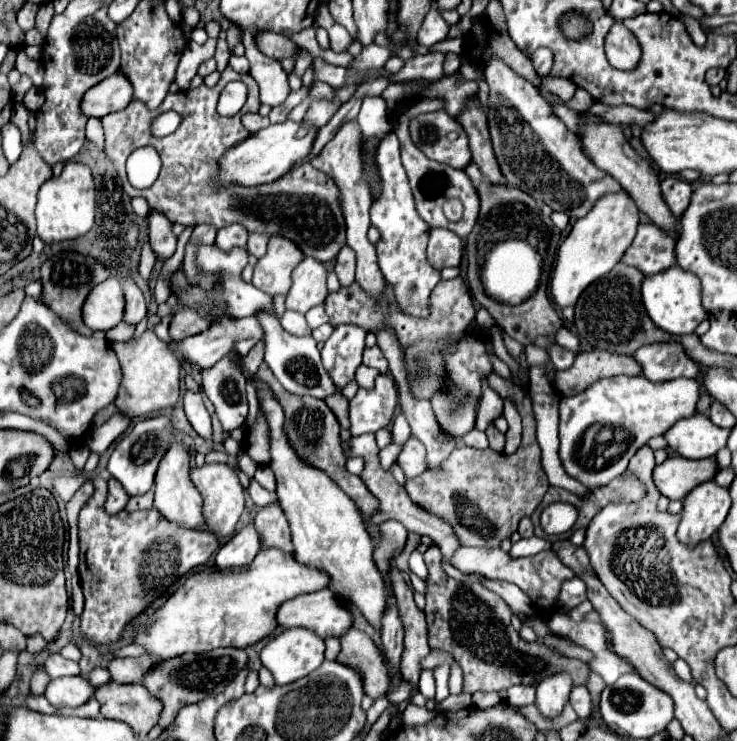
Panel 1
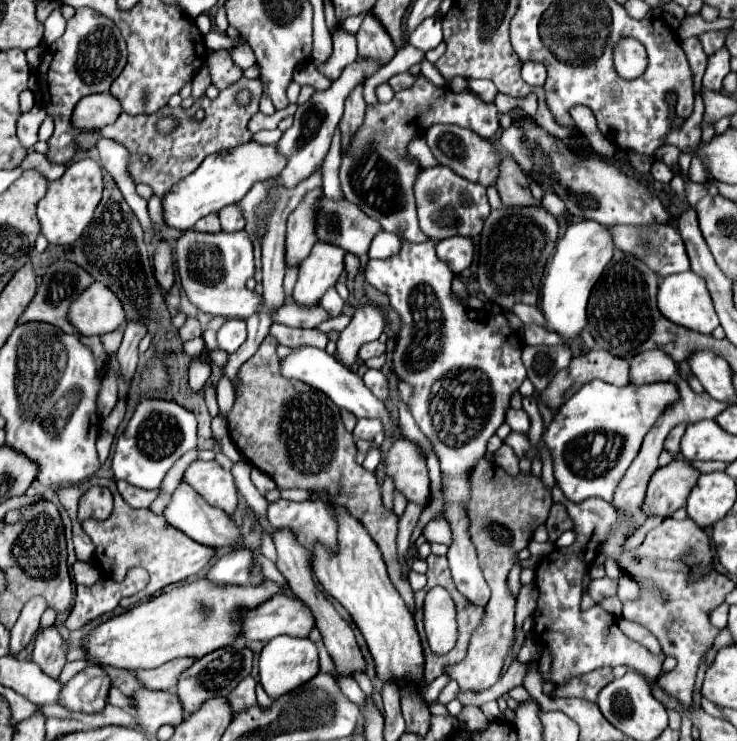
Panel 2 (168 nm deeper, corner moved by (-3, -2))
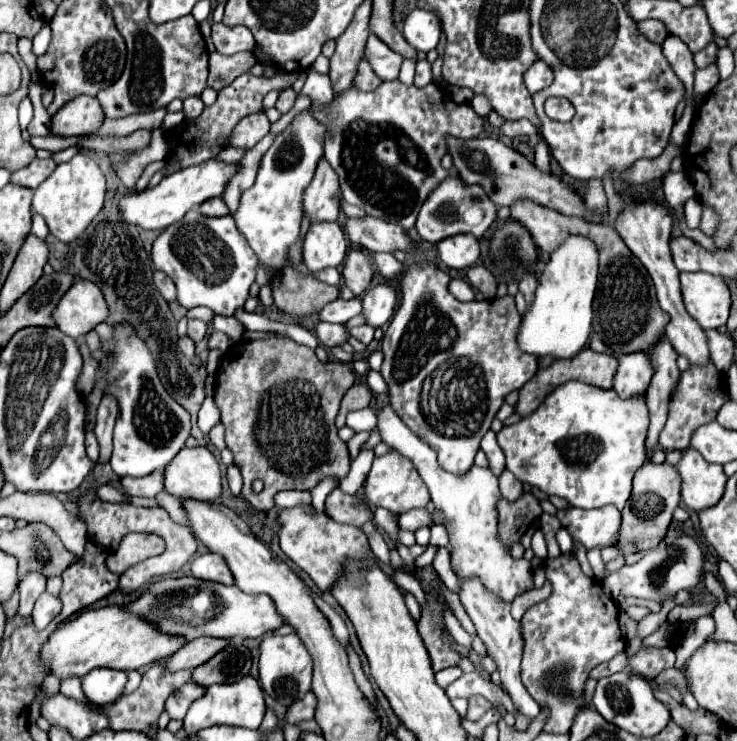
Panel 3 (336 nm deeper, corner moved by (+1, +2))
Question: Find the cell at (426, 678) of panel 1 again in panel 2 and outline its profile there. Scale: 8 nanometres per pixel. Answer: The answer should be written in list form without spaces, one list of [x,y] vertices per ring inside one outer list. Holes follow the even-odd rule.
[[[440,675],[438,679],[434,679],[430,685],[428,685],[428,689],[426,689],[426,699],[428,701],[436,701],[438,699],[438,695],[440,695],[440,691],[444,689],[444,685],[450,681],[450,675]]]

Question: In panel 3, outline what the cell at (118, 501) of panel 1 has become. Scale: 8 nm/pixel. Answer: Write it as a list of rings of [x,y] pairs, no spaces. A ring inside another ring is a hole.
[[[152,471],[152,475],[146,477],[124,477],[122,489],[132,497],[156,497],[160,491],[164,491],[164,471]]]

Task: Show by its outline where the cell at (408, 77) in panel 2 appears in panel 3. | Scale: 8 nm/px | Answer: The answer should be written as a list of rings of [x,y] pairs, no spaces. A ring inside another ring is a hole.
[[[418,61],[416,63],[416,75],[414,75],[414,85],[416,87],[426,87],[432,83],[432,69],[428,61]]]

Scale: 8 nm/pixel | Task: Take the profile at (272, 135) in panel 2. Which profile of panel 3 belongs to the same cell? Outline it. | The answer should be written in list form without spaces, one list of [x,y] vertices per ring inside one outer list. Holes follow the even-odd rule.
[[[228,147],[223,149],[215,159],[226,161],[228,163],[235,163],[242,159],[246,150],[240,148]]]

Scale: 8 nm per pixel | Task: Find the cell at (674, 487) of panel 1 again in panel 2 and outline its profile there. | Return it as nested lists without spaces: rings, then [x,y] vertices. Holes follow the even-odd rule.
[[[674,459],[672,463],[668,463],[666,467],[660,467],[650,483],[648,483],[648,489],[646,489],[646,497],[644,497],[644,503],[642,503],[642,511],[648,515],[648,517],[670,517],[674,511],[678,511],[680,507],[686,507],[686,499],[692,491],[692,487],[696,485],[696,479],[700,477],[700,473],[684,459]]]

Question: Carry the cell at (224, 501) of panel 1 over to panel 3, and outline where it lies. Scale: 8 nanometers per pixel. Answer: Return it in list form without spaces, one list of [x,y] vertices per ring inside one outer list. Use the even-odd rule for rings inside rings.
[[[184,447],[166,467],[164,487],[180,499],[214,501],[222,493],[222,473],[218,461],[206,447]]]

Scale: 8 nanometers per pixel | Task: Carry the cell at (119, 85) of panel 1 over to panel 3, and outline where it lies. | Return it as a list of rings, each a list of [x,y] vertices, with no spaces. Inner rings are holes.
[[[80,95],[66,103],[56,117],[52,117],[54,135],[86,135],[100,129],[104,123],[104,109],[96,97]]]

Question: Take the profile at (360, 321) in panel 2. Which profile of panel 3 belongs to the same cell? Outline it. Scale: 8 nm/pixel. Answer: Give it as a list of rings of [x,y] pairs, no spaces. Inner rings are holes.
[[[380,283],[362,295],[362,315],[366,319],[366,325],[374,329],[384,327],[390,321],[394,307],[396,291],[390,283]]]

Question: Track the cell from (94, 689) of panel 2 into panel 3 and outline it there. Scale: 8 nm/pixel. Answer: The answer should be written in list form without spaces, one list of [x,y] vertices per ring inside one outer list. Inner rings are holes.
[[[92,669],[82,679],[82,691],[88,703],[96,707],[108,707],[116,701],[116,697],[122,693],[126,685],[128,673],[116,671],[116,669]]]

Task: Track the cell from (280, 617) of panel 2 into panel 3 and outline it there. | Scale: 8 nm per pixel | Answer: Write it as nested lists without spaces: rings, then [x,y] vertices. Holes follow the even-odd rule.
[[[164,577],[148,583],[148,589],[126,607],[136,615],[156,623],[162,631],[184,635],[188,641],[196,637],[252,639],[272,633],[284,623],[268,595],[248,595],[236,585],[202,581],[196,577]]]

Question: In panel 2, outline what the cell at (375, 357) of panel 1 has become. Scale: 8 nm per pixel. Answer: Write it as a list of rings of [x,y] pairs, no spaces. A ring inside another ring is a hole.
[[[370,341],[370,343],[364,343],[358,351],[358,357],[360,361],[366,361],[370,357],[376,357],[376,355],[382,355],[386,351],[386,345],[380,343],[380,341]]]

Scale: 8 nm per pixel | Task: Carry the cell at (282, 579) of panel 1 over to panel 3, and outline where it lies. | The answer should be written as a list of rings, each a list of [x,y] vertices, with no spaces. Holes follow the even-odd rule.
[[[102,607],[84,611],[74,621],[62,623],[44,645],[42,655],[50,671],[64,679],[70,675],[84,677],[96,667],[134,671],[144,665],[164,661],[186,643],[186,639],[176,639],[176,635],[164,635],[160,629],[156,629],[156,625],[132,615],[132,611],[126,607]]]

